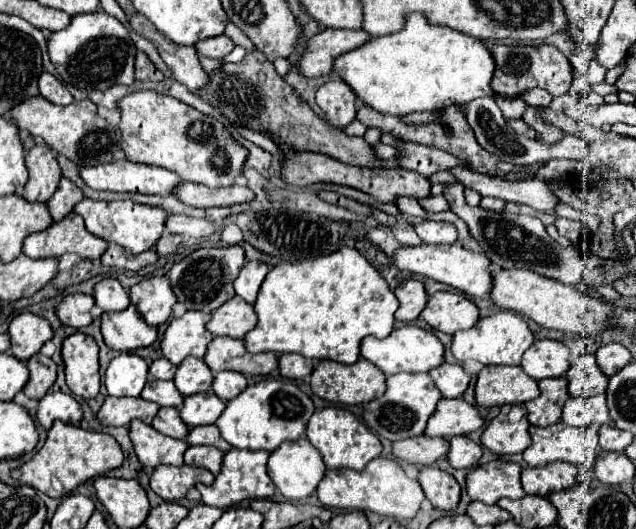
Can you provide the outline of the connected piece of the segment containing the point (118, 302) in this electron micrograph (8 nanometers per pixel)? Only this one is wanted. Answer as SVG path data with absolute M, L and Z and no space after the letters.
M106 277L94 285L94 301L102 311L122 311L130 305L128 295L114 277Z

